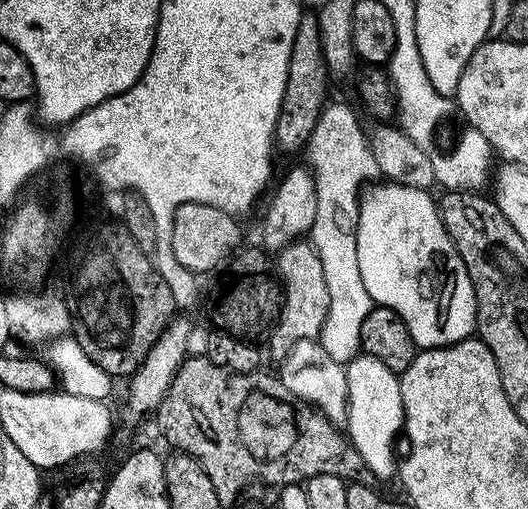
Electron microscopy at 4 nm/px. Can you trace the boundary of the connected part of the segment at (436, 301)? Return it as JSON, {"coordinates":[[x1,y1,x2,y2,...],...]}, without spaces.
{"coordinates":[[392,183,374,184,373,190,366,192,361,199,361,210,359,211,359,223,357,224,358,255,359,255,359,274,363,277,363,287,367,287,369,297,376,304,387,307,391,311,398,313,407,323,407,331,411,331,411,339,421,349,439,349,443,345,454,345,457,341,463,341,466,337,472,337,475,333,477,323,477,304,475,303,475,291,471,279,467,275,467,267,463,267,463,259,455,251,455,243,447,235,447,231,441,222,441,210,438,202,429,198,430,194,423,189,415,187,403,187]]}

